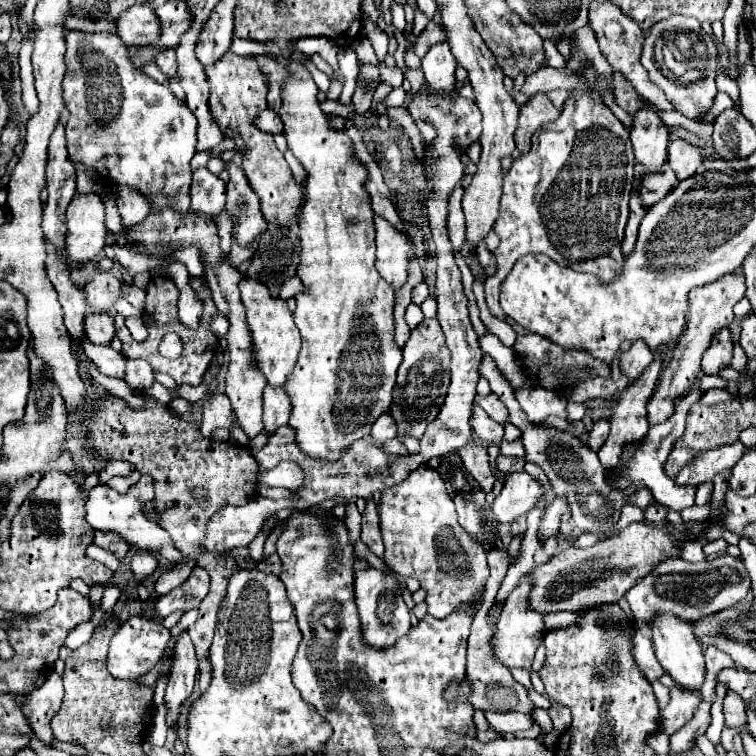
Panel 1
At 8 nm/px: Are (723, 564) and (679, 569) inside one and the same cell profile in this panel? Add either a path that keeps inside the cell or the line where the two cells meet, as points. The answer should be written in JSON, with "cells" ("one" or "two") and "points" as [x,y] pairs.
{"cells":"one","points":[[701,567]]}

